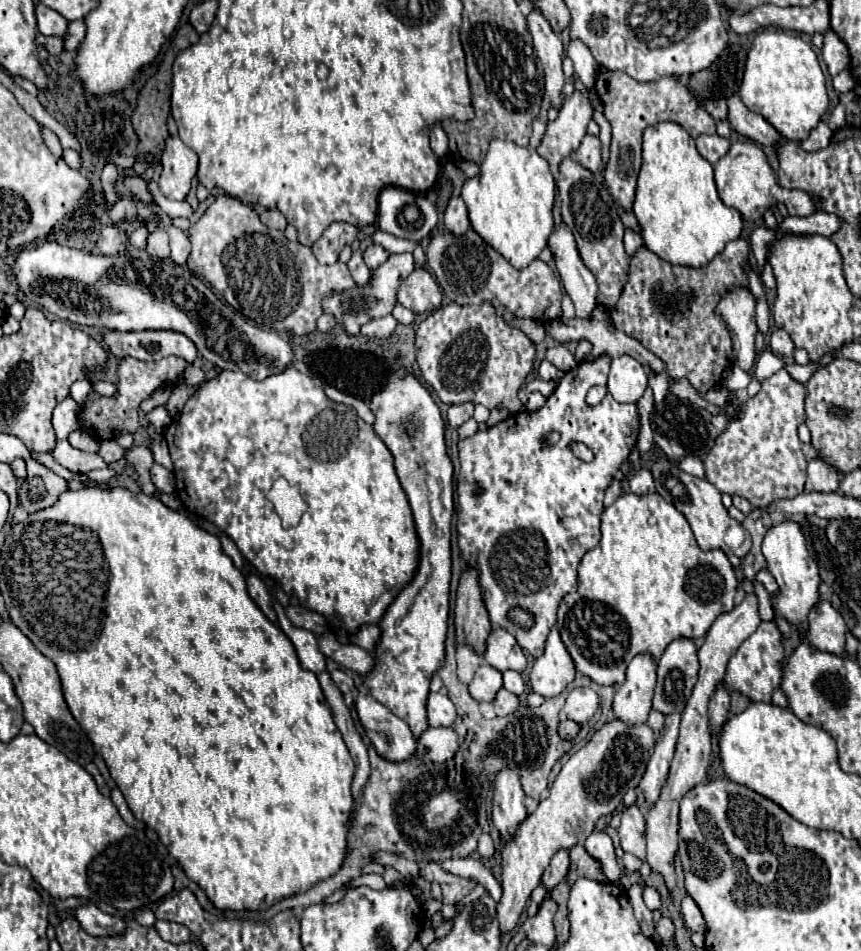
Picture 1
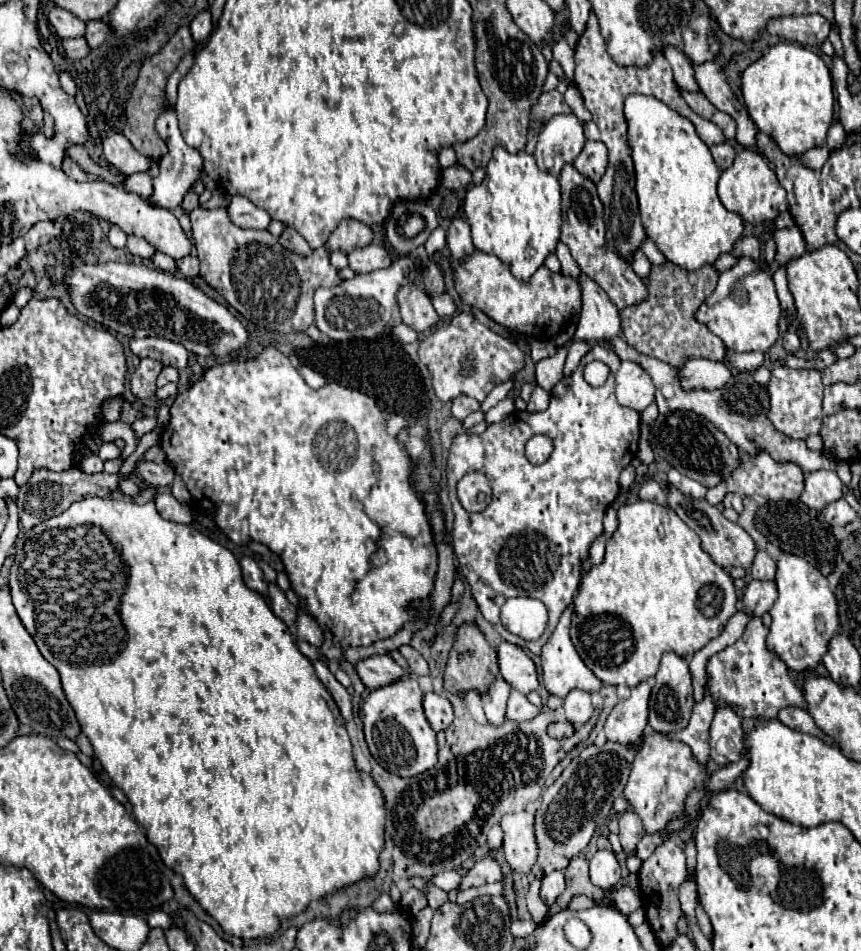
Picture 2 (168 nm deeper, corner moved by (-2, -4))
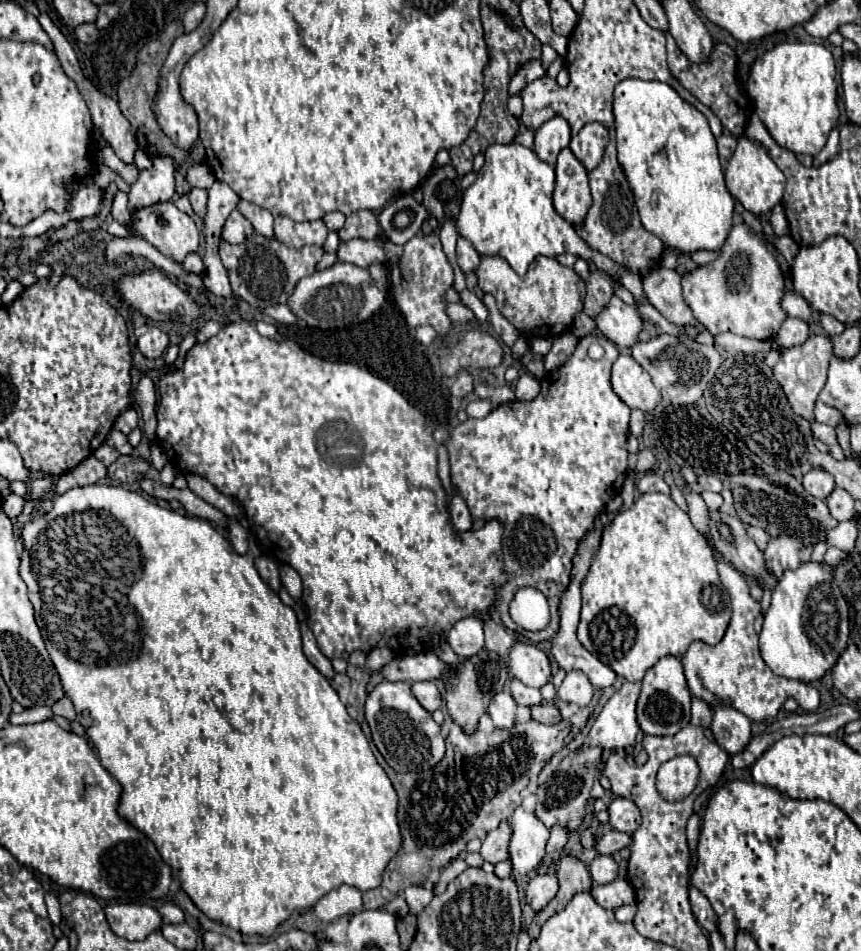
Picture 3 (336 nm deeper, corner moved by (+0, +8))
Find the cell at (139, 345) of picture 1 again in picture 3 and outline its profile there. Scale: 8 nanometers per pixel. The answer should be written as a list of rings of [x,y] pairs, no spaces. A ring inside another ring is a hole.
[[[141,326],[135,330],[137,336],[137,348],[141,350],[141,354],[145,358],[159,358],[167,346],[169,346],[169,338],[163,330],[159,330],[157,326]]]

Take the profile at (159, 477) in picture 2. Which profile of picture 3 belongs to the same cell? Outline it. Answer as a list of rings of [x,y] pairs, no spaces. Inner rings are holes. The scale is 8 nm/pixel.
[[[111,430],[109,436],[107,436],[107,440],[105,440],[105,444],[113,446],[119,454],[131,454],[133,452],[131,444],[127,442],[127,436],[123,432],[119,432],[119,430]]]

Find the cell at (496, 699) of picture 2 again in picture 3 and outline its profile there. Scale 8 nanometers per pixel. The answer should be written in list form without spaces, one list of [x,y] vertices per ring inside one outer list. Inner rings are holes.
[[[503,690],[503,692],[495,694],[495,698],[489,704],[489,716],[493,720],[493,726],[495,728],[515,726],[515,720],[517,720],[515,710],[517,710],[517,704],[515,704],[509,690]]]

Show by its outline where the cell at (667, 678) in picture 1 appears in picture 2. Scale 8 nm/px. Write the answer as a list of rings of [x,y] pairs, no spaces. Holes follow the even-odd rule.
[[[665,652],[661,658],[661,666],[655,674],[655,684],[651,688],[651,700],[649,700],[649,726],[653,726],[655,732],[667,732],[675,734],[683,730],[689,724],[691,708],[693,708],[693,684],[691,684],[691,672],[687,658]]]

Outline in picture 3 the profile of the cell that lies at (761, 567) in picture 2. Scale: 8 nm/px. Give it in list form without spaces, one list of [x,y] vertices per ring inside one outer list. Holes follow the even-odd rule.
[[[747,526],[747,534],[753,538],[753,542],[759,546],[759,550],[765,550],[767,540],[769,540],[769,534],[765,530],[759,530],[755,526]]]

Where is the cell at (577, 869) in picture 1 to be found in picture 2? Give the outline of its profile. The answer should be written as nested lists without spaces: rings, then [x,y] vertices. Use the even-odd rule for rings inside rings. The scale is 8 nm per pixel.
[[[575,856],[569,866],[565,868],[565,880],[567,880],[567,888],[565,892],[557,898],[557,902],[553,904],[549,916],[553,912],[559,912],[563,908],[567,908],[569,900],[573,896],[587,896],[587,898],[605,898],[605,894],[609,894],[609,890],[601,890],[599,886],[593,886],[593,882],[589,880],[589,866],[587,866],[587,858],[585,856]]]

